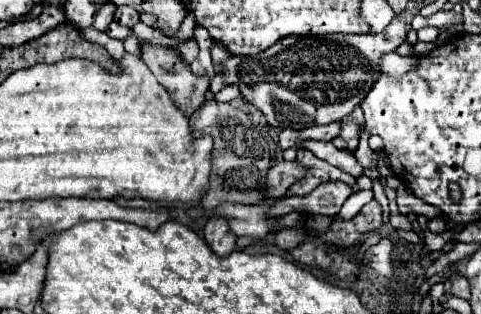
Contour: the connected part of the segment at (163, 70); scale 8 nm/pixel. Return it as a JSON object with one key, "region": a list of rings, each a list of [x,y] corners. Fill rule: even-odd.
{"region":[[[141,44],[143,62],[155,74],[157,82],[169,92],[173,104],[189,118],[205,102],[209,78],[197,78],[173,48],[153,48]]]}

